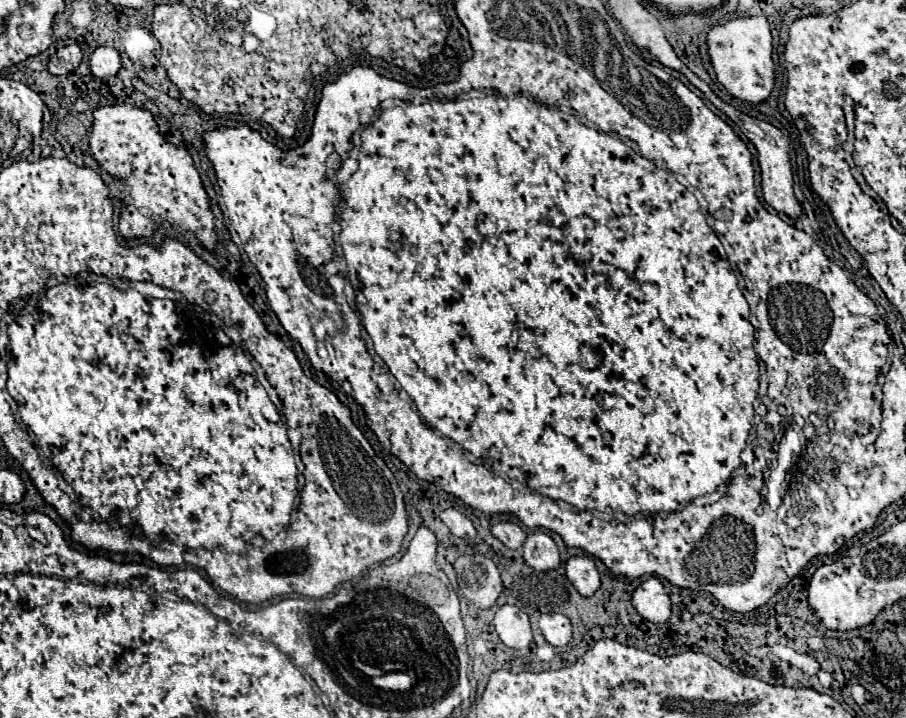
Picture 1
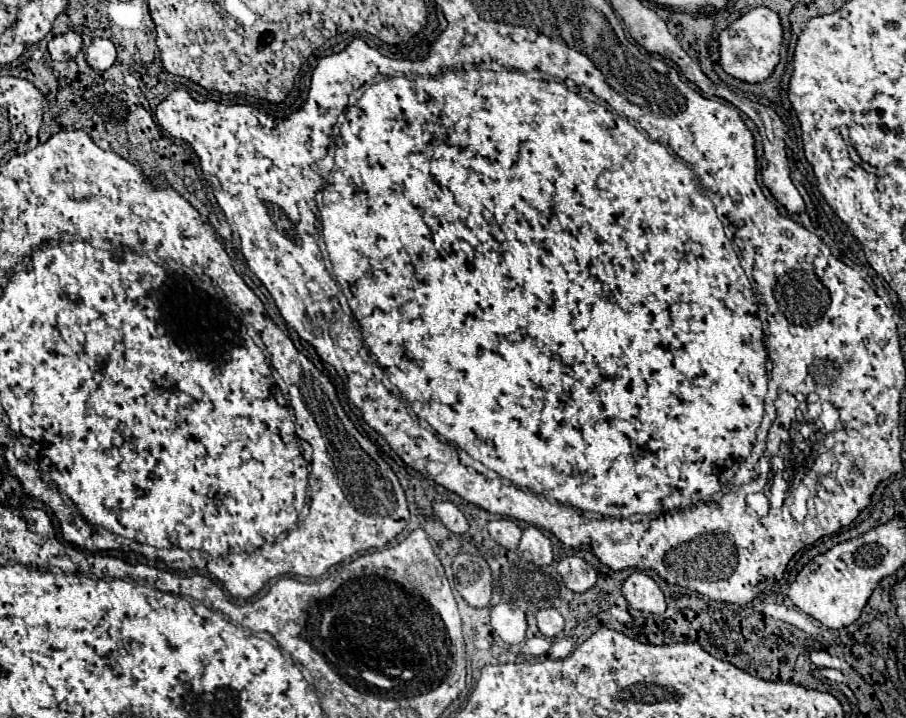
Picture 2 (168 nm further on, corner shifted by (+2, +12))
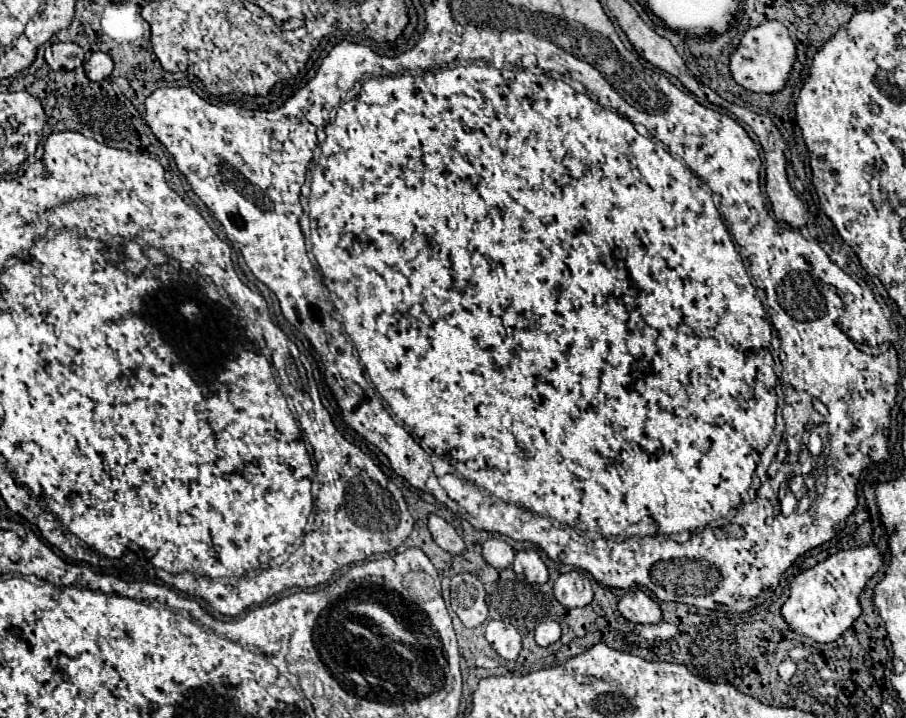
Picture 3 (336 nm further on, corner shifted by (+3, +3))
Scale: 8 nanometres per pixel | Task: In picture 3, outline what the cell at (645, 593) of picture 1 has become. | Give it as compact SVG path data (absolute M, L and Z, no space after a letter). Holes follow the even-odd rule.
M628 591L618 603L618 611L626 621L640 623L640 625L652 625L662 619L662 611L656 601L652 601L644 591Z

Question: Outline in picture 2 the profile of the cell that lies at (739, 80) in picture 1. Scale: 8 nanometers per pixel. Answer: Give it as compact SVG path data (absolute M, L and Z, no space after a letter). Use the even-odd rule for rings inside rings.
M753 8L737 18L729 28L719 34L719 64L721 68L743 82L757 84L771 76L773 68L779 62L779 46L783 42L783 28L779 16L769 8Z

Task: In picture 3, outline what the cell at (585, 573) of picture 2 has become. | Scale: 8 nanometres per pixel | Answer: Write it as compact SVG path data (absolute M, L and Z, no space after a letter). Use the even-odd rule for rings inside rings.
M570 571L556 579L554 597L564 609L584 607L592 601L592 585L584 573Z

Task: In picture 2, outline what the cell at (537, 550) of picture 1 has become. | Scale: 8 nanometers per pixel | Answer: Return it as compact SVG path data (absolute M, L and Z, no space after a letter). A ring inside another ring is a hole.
M529 526L523 530L517 554L519 554L519 558L533 562L537 566L547 566L553 562L551 540L537 526Z

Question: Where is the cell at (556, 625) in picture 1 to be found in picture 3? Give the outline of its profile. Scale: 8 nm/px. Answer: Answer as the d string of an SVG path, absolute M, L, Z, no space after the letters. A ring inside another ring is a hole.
M546 621L546 623L540 623L540 625L536 627L536 643L538 643L540 647L550 647L550 645L554 645L558 639L560 639L560 627L558 627L558 623Z

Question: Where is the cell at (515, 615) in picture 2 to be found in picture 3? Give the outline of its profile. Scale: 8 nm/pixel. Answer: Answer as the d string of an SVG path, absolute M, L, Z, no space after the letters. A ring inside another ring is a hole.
M490 621L486 625L486 641L506 661L514 661L522 649L520 633L506 621Z

